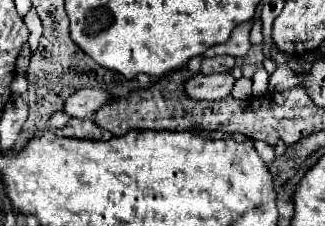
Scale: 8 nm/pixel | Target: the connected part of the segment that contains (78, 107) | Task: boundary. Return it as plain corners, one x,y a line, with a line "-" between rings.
80,89
76,91
64,105
64,111
72,117
84,119
84,117
94,117
94,113
112,101
112,95
102,89

